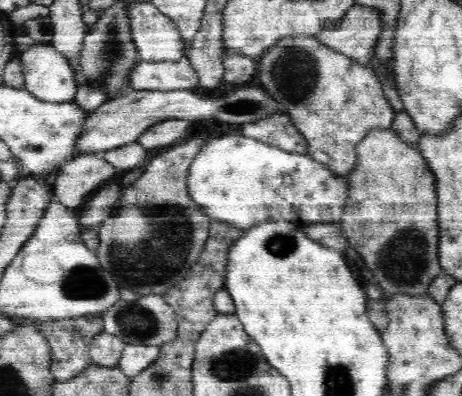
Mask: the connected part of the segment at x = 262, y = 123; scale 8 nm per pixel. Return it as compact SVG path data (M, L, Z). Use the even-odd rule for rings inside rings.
M286 113L265 116L264 119L242 124L242 135L272 144L287 152L306 154L307 139L296 129Z

